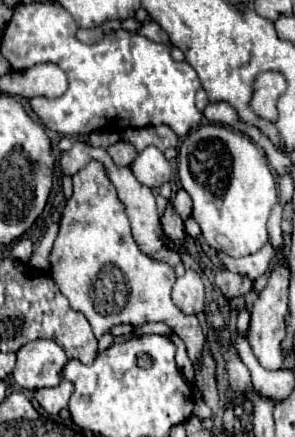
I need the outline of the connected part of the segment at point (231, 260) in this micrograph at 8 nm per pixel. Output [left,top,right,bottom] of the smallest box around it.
[217,243,275,281]

